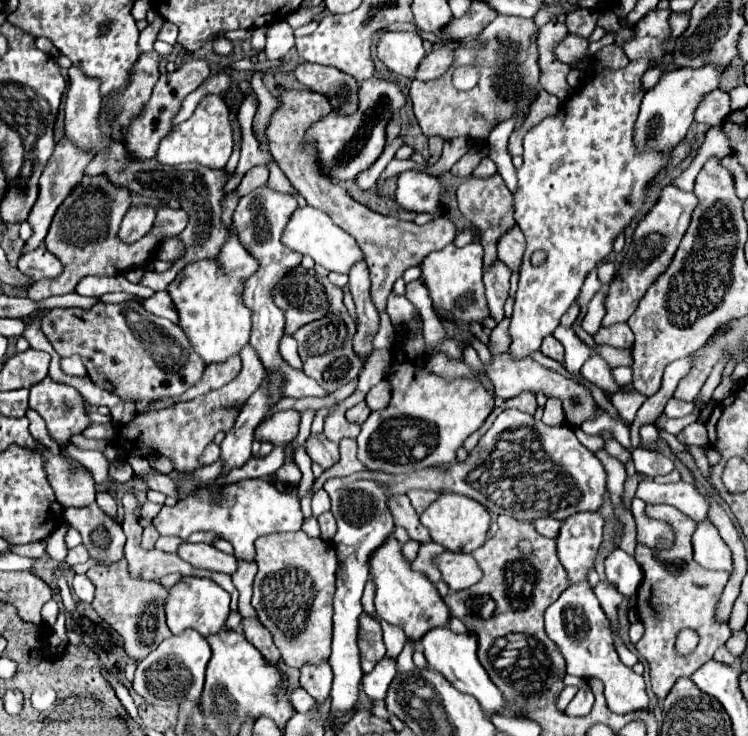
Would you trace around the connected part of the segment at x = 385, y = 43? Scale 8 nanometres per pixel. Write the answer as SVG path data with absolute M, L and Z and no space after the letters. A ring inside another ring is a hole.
M380 32L376 56L386 64L388 70L414 78L418 64L426 56L422 40L416 34L408 32Z

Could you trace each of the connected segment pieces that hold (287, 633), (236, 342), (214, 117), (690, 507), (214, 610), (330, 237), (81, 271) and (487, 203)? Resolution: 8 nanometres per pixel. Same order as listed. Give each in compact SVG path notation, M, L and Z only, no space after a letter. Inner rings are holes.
M286 532L286 534L268 534L256 540L256 564L258 574L254 580L254 596L252 606L260 618L260 622L270 630L276 648L284 664L302 668L304 664L320 664L330 656L332 642L332 598L334 598L334 582L338 558L334 544L324 542L322 538L310 538L306 532Z
M232 226L230 234L216 258L198 260L182 268L182 272L176 276L176 280L168 286L168 294L172 296L172 302L180 316L180 328L190 338L192 348L206 360L206 364L220 364L226 362L232 354L238 354L250 338L252 328L252 312L244 306L243 292L245 282L258 270L258 260L240 244L238 232Z
M206 96L206 100L202 100L198 104L192 118L174 126L170 136L166 136L160 142L156 160L166 166L194 162L194 164L200 164L200 166L206 166L212 170L222 170L226 166L226 162L232 154L232 146L234 146L234 136L232 136L232 126L230 126L228 116L230 116L230 110L218 96Z
M644 478L644 482L638 486L636 496L644 500L646 504L670 504L678 510L686 512L692 520L704 520L708 518L708 502L696 488L683 481L678 484L658 484L652 478Z
M186 576L176 586L170 588L170 594L166 600L166 618L172 634L182 634L186 628L196 630L202 636L216 634L224 628L228 614L230 614L230 594L208 578Z
M312 206L298 208L294 212L294 216L290 218L290 222L286 226L282 242L286 246L294 248L296 252L310 256L316 264L322 264L326 270L340 272L340 274L348 274L356 262L364 260L364 254L362 254L358 242L348 232L344 232L340 226L336 226L326 212L316 210Z
M84 176L80 184L70 192L70 196L62 202L54 220L50 224L48 236L44 238L44 246L62 262L62 274L52 280L38 280L28 290L28 298L44 300L56 294L74 292L76 284L84 276L116 276L126 272L126 268L144 266L144 262L154 258L158 244L172 234L180 234L188 224L188 214L184 210L162 208L156 216L154 228L136 244L122 244L116 236L120 222L130 208L130 192L126 188L112 186L104 176Z
M492 176L486 180L470 178L468 182L462 184L462 190L456 192L458 196L458 206L460 212L472 222L472 226L478 232L478 240L484 246L484 268L488 268L496 260L496 244L498 236L506 232L508 228L514 226L514 202L512 202L512 192L506 188L504 180L500 176Z

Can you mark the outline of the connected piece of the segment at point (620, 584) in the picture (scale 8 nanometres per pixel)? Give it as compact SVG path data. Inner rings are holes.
M622 548L612 550L612 554L606 558L606 580L612 582L624 596L636 594L642 578L644 574L638 562Z

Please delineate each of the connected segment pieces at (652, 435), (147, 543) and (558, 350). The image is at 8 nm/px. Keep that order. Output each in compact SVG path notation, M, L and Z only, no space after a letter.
M645 424L639 431L641 441L644 445L649 445L659 438L659 432L655 426L651 424Z
M148 524L146 528L144 528L144 532L142 532L142 546L146 548L146 550L150 550L150 548L154 548L154 542L158 540L158 530L152 526L152 524Z
M546 336L544 342L542 342L542 346L540 346L540 350L542 350L548 358L558 360L558 362L564 362L564 348L562 348L562 344L560 344L554 336Z

